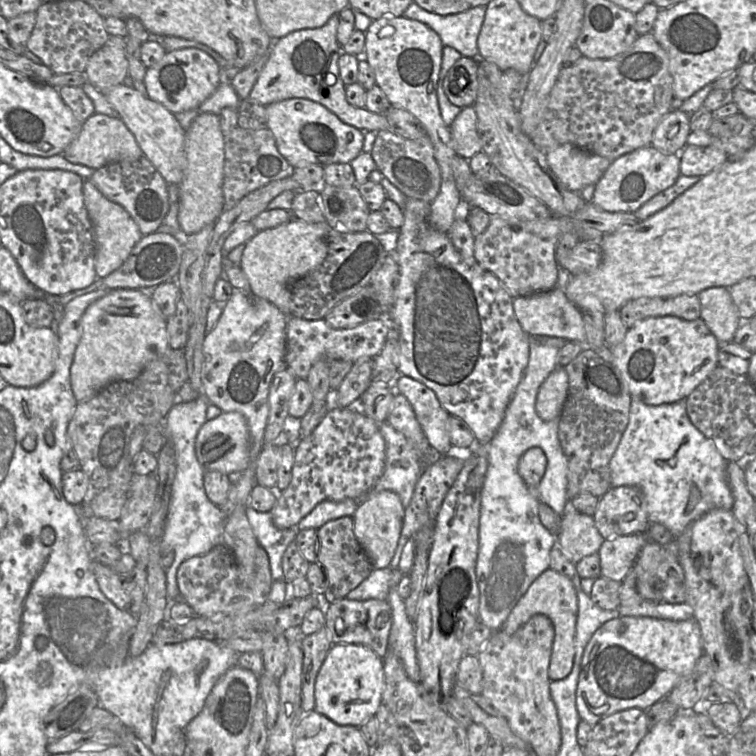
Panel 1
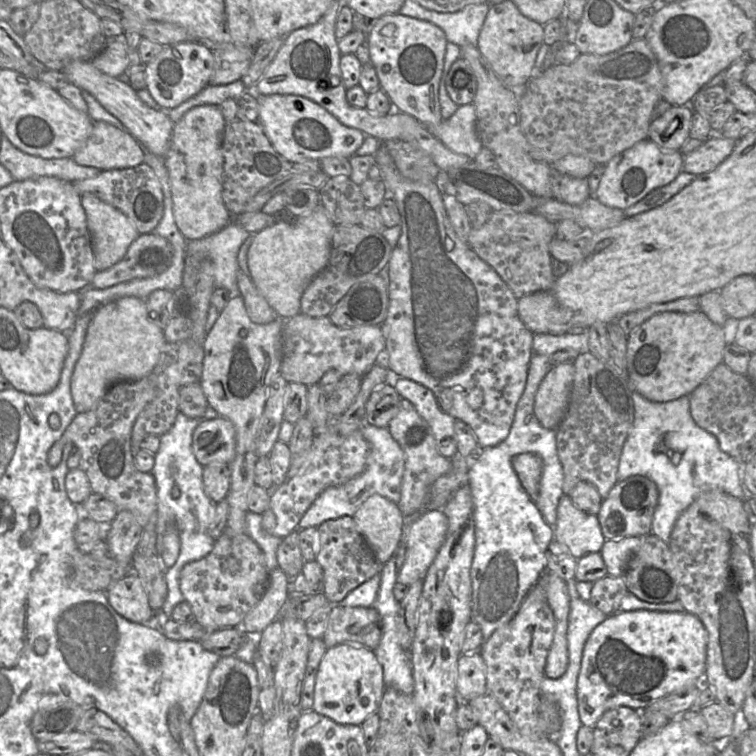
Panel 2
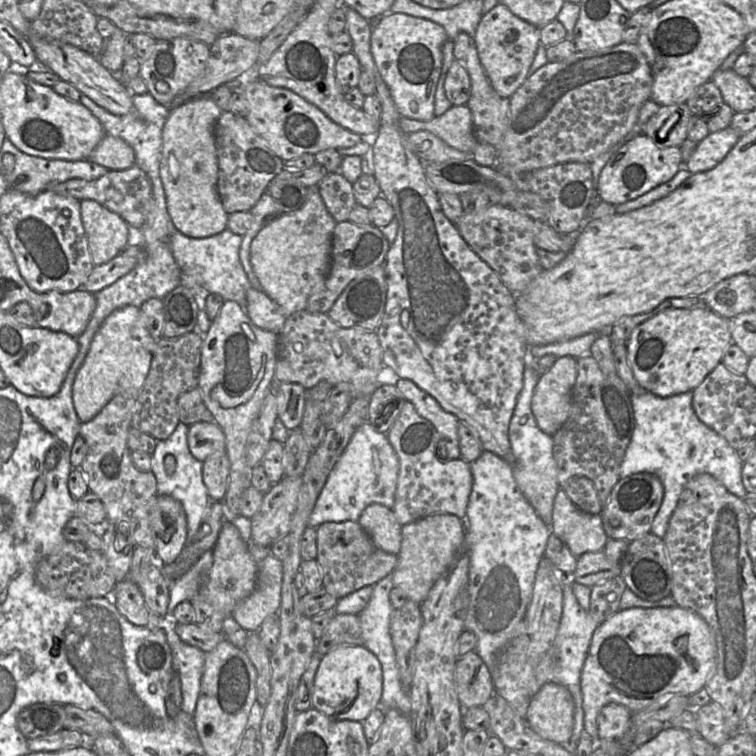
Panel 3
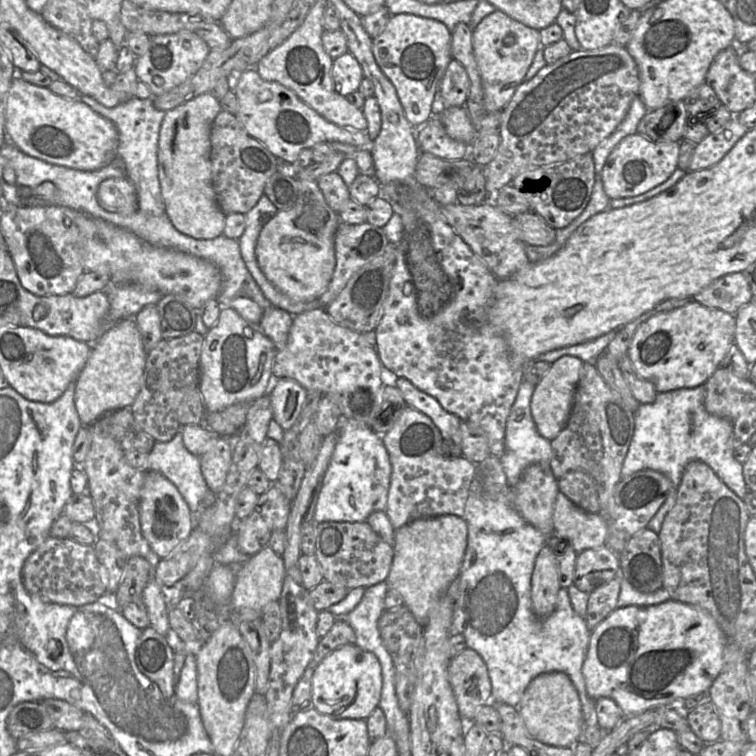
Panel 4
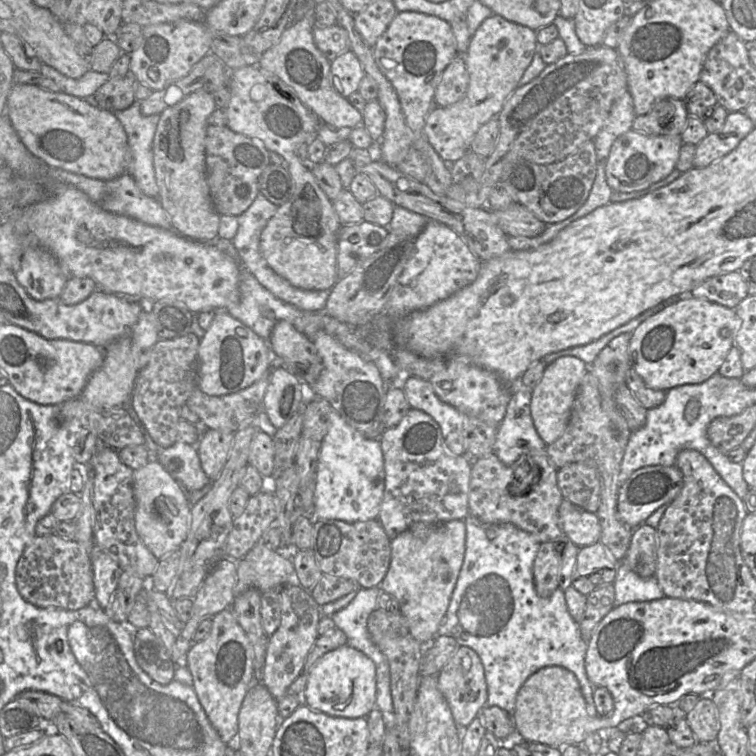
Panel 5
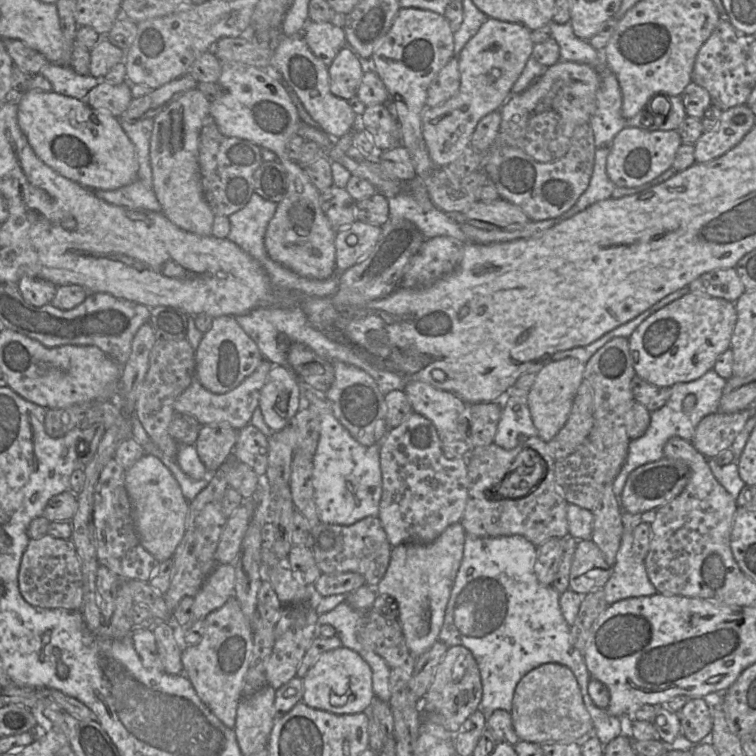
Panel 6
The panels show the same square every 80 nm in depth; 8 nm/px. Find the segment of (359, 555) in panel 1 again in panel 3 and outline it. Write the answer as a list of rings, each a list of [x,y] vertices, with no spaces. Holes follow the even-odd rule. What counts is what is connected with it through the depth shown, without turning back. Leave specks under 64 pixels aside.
[[[357,521],[325,522],[317,528],[316,560],[323,573],[323,587],[338,599],[393,573],[397,556],[378,548]]]

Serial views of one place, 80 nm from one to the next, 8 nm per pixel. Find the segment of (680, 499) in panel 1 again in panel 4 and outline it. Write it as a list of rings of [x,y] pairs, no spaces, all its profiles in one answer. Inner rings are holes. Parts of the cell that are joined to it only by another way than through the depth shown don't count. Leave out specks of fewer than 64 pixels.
[[[704,385],[658,393],[653,403],[641,404],[635,411],[635,429],[623,462],[621,477],[650,469],[663,473],[671,482],[669,494],[647,527],[659,533],[666,514],[674,506],[677,489],[686,465],[699,460],[709,465],[717,476],[741,499],[748,492],[743,464],[734,457],[733,424],[708,413],[704,407]]]

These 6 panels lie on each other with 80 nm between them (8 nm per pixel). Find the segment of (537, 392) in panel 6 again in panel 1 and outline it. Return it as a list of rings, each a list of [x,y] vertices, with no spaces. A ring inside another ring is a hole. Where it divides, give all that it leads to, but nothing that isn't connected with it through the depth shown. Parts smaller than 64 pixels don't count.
[[[558,366],[541,384],[536,398],[536,412],[543,421],[560,417],[568,386],[568,374],[564,366]]]

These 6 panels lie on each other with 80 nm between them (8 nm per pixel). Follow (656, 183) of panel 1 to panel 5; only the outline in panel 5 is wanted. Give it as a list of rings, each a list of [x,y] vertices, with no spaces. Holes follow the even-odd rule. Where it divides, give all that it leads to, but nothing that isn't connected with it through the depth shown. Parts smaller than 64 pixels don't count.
[[[630,129],[613,143],[606,160],[605,174],[613,191],[635,192],[666,178],[675,168],[683,144],[681,135],[647,135]]]

